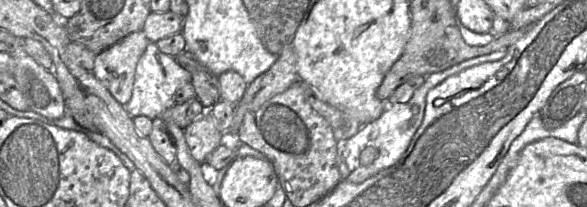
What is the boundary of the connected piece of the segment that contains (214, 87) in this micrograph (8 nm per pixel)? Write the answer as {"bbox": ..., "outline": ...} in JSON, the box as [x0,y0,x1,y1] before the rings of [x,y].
{"bbox":[173,49,221,110],"outline":[[[185,49],[173,58],[178,65],[190,73],[190,83],[195,89],[196,98],[206,110],[210,110],[221,99],[217,76],[207,69],[189,50]]]}

